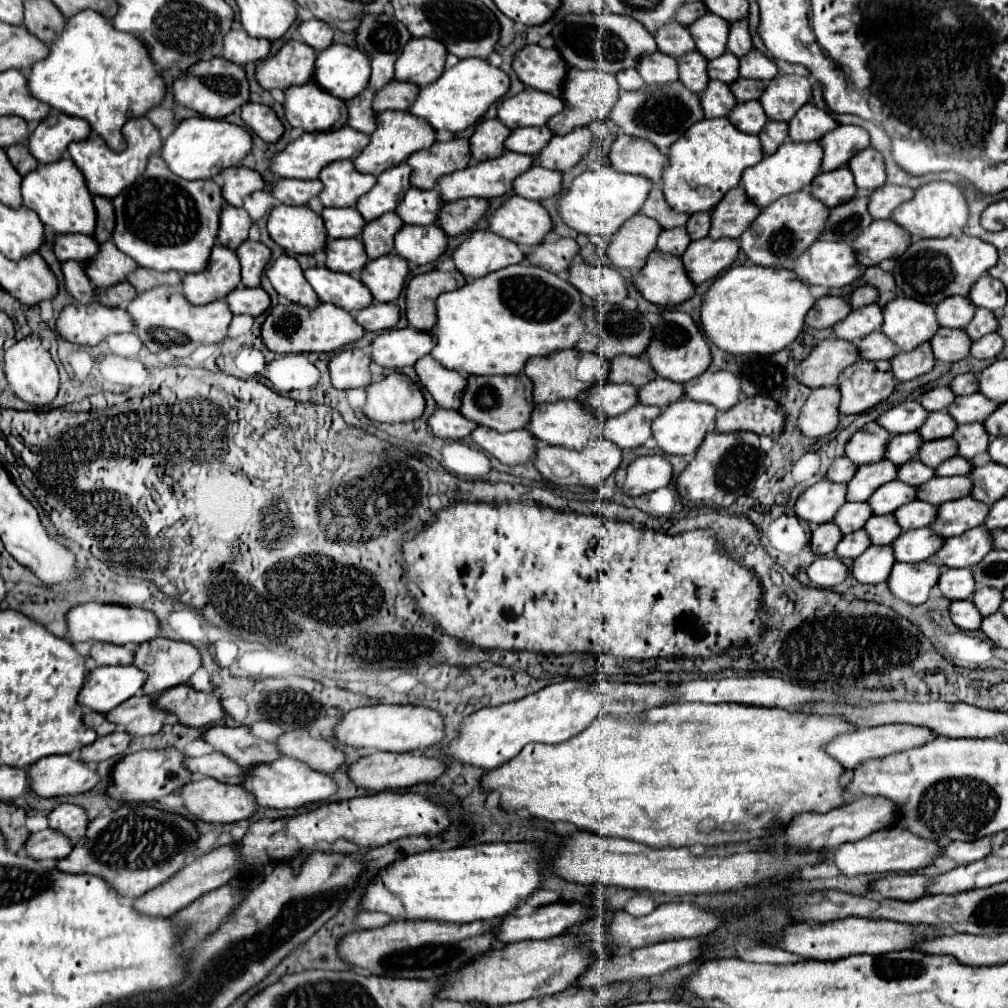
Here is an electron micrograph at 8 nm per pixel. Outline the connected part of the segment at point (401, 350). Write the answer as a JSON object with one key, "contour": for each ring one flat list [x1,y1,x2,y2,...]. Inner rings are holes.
{"contour":[[412,327,390,329,372,339,370,357,380,367,400,369,414,365,420,357,428,355,434,345,436,337,432,333,424,333]]}

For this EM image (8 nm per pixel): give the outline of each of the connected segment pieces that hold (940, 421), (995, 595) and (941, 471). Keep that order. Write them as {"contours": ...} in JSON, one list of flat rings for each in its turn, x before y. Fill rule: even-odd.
{"contours":[[[938,411,938,413,928,413,926,421,922,423,922,427,918,429,918,435,924,439,924,441,932,441,932,439,942,439,942,437,950,437,956,429,956,421,944,413,944,411]],[[978,587,972,595,972,601,976,605,976,609,986,617,998,611,1000,603,1002,603,1002,595,996,589,986,589,986,587]],[[954,455,954,457,946,459,942,465,936,467,936,477,938,477,938,475,940,475,940,477,946,477,946,475,968,475,970,469,972,469,970,461]]]}

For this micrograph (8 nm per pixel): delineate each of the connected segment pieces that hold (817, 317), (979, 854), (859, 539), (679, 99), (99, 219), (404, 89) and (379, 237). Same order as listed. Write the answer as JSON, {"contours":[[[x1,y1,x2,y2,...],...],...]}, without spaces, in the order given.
{"contours":[[[822,297,816,301,814,309,810,309,810,313,806,315,806,325,814,329,826,329,842,321,848,313,850,305,842,297]],[[984,837,984,839,978,839,978,841,950,841,946,845,946,849,942,849,942,855,946,857,952,857,956,861,960,861,962,865,968,865,968,863,974,863,986,855,992,853,992,837]],[[858,529,858,533,848,533,842,537,842,541,836,545,836,555,840,559,854,559,864,553,864,549,870,547,870,539,866,531]],[[674,81,666,85,644,85,636,91,622,91,608,119,620,127,620,131,638,139,646,139,654,143,662,153,666,153,668,147,686,133,686,129,704,119,704,113,700,107,700,97,690,93,680,81]],[[96,195,94,197,94,207,96,207,96,231,94,231,94,239,98,243,104,243,106,239,110,239,112,231,114,231,114,209,110,199]],[[390,81,384,85,384,89,374,91,374,101,372,101,372,109,376,113,380,111,406,111,406,107,410,105,410,101,414,101,418,87,410,85,410,83,402,83,402,81]],[[384,213,382,217,364,225,360,233,360,241,368,259,378,259,394,251,394,235,398,227,402,227,402,219,396,213]]]}

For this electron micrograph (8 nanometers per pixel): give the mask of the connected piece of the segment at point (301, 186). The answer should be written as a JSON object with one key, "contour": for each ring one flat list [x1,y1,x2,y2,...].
{"contour":[[278,179,272,187,272,197,278,203,286,205,306,205,312,197,316,197,322,189,318,179]]}

